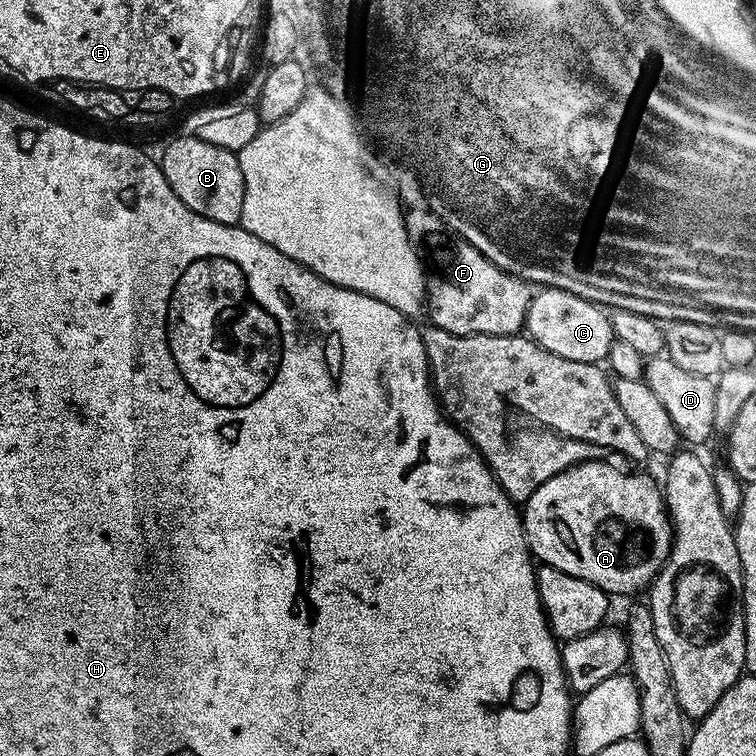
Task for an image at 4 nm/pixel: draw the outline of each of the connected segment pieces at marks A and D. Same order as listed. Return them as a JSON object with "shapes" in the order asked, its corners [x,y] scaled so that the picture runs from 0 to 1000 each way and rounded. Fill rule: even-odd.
{"shapes":[[[[799,608],[770,611],[767,615],[761,615],[733,628],[726,636],[718,638],[690,667],[690,687],[693,689],[693,709],[698,713],[698,728],[716,747],[726,746],[749,759],[759,759],[759,765],[770,765],[811,790],[831,788],[835,783],[844,782],[845,778],[856,779],[872,759],[873,750],[884,742],[884,734],[889,726],[889,690],[884,687],[884,672],[878,667],[874,642],[869,636],[866,640],[857,630],[845,630],[841,622],[819,626]]],[[[874,468],[856,472],[849,501],[860,511],[860,516],[865,516],[865,522],[876,530],[876,537],[881,537],[881,548],[886,548],[886,558],[892,558],[906,589],[931,587],[944,575],[947,509],[938,499],[902,489],[902,485],[894,483],[882,468]]]]}

